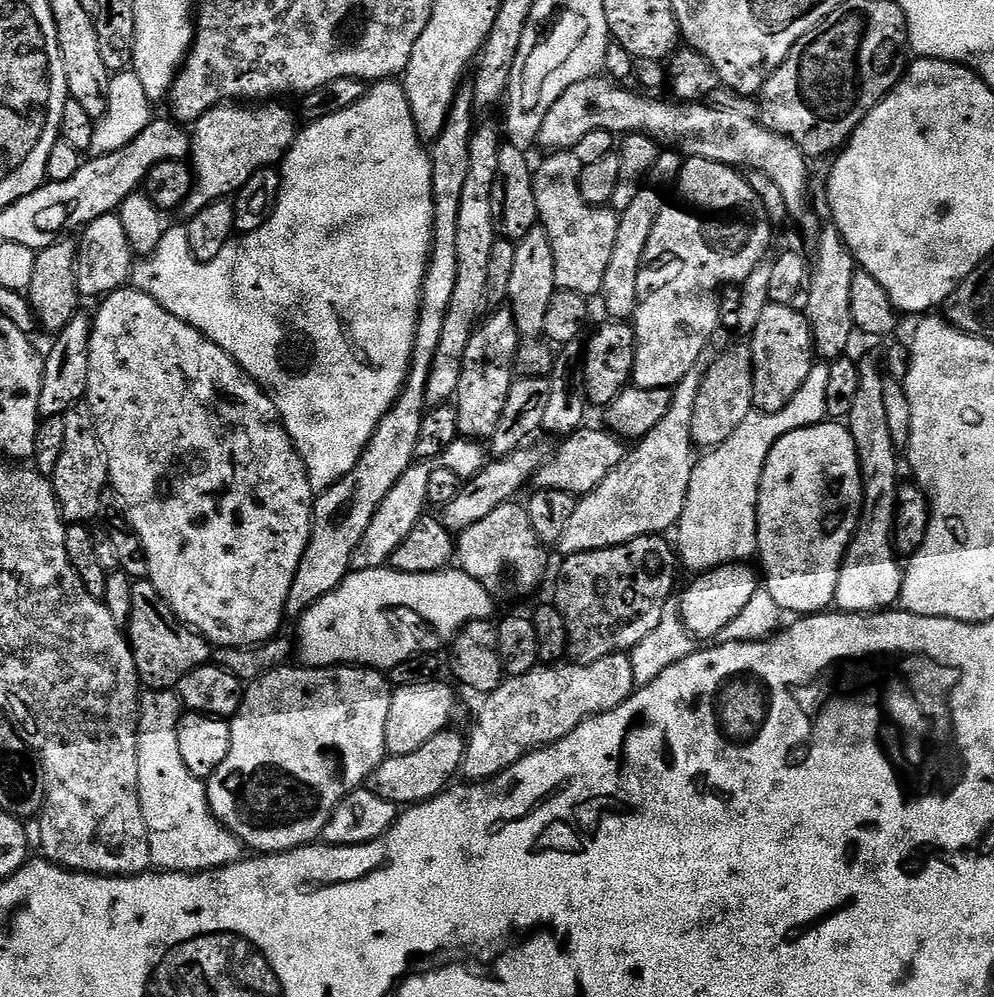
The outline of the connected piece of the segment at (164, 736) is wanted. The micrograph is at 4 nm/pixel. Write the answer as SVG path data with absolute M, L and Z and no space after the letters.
M148 690L143 693L142 707L140 709L140 728L136 732L136 745L138 746L138 794L140 795L140 809L142 810L142 818L146 822L146 830L148 831L148 841L150 842L150 854L152 855L152 864L157 869L166 872L209 872L212 868L224 868L227 864L235 864L242 856L242 845L240 839L234 833L222 830L222 825L215 816L212 815L212 808L208 805L206 799L206 784L194 774L190 774L190 770L186 770L186 762L182 762L182 754L178 751L178 734L176 733L176 725L178 723L178 712L172 707L177 707L178 700L171 691L157 692Z

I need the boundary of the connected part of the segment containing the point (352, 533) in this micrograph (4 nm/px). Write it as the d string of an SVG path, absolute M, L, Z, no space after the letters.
M461 83L460 89L448 111L444 132L431 145L432 201L436 207L432 230L432 252L428 255L428 273L424 276L424 298L420 305L420 322L416 333L416 347L408 375L400 396L392 408L378 422L370 442L360 455L360 461L339 482L315 497L312 509L312 536L308 539L294 586L290 588L287 615L299 618L314 602L318 602L330 590L334 590L348 576L352 555L366 534L366 526L374 518L382 498L394 490L394 486L406 474L416 460L418 430L422 430L426 411L426 382L430 378L430 366L438 351L438 341L446 322L446 310L450 310L450 298L454 298L454 286L458 283L458 206L462 202L462 190L466 187L466 174L470 174L470 146L474 131L474 90L471 83Z

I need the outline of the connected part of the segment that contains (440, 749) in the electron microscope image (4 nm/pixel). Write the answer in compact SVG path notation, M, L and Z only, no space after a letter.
M445 730L434 734L434 738L430 738L430 742L426 742L421 748L410 754L388 756L372 772L371 791L397 806L421 804L424 800L433 800L435 796L440 795L457 779L455 776L458 776L464 762L465 733L452 731Z

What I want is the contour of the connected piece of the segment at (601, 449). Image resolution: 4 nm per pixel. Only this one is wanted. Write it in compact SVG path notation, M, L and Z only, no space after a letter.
M584 426L565 439L564 445L556 452L553 460L545 459L534 477L537 489L546 492L568 492L571 496L582 497L592 492L610 474L610 470L622 463L626 455L626 444L611 431L599 432L596 428Z

